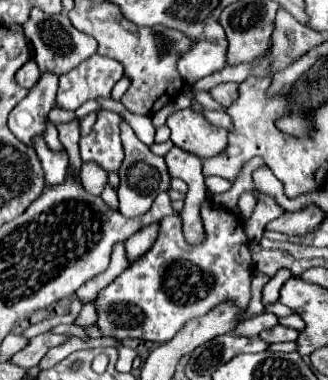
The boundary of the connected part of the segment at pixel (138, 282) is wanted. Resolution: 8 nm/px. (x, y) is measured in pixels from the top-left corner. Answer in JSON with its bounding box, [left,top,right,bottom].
[95,200,253,344]

